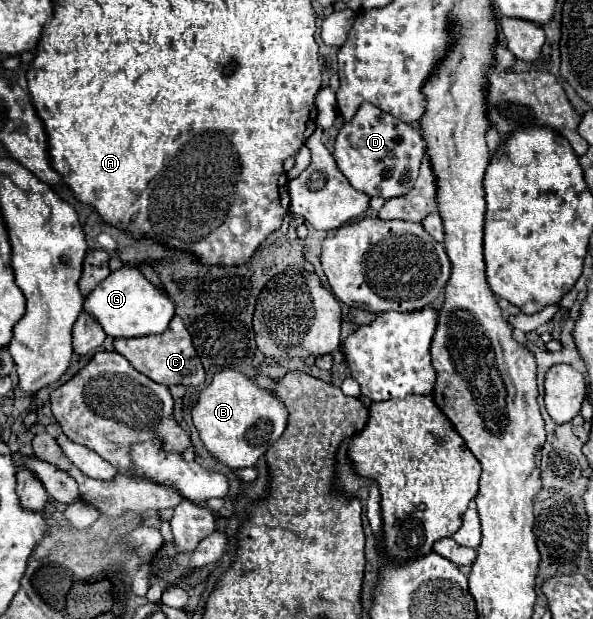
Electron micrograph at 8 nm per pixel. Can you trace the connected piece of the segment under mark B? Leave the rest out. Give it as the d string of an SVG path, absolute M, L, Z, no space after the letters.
M222 370L200 392L192 408L192 422L204 448L228 468L250 468L282 436L286 428L286 408L268 390L258 388L244 374Z

